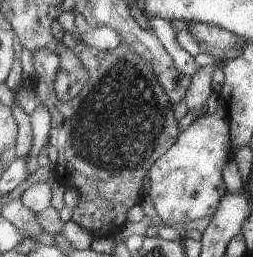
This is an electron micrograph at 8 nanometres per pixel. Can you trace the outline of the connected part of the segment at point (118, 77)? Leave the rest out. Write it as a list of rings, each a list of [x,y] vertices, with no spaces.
[[[57,21],[51,27],[53,38],[77,55],[91,78],[79,96],[69,102],[60,101],[54,91],[55,75],[60,63],[59,55],[49,49],[32,52],[32,62],[35,67],[32,87],[52,116],[48,142],[51,146],[55,146],[58,152],[55,172],[59,172],[59,182],[63,186],[73,184],[79,191],[80,198],[73,208],[72,221],[86,228],[94,236],[98,232],[113,232],[125,224],[127,210],[141,202],[143,196],[141,188],[145,184],[145,176],[148,175],[150,168],[177,142],[179,130],[171,112],[173,106],[151,65],[145,59],[140,59],[126,44],[121,43],[113,50],[100,51],[85,44],[80,38],[75,39]]]

